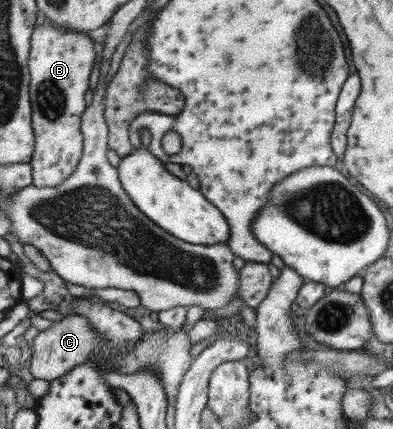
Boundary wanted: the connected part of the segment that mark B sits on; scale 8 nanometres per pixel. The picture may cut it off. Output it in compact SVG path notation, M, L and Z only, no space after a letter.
M50 26L33 27L29 40L27 69L29 72L29 101L31 108L31 127L34 133L33 153L28 164L31 166L31 186L35 188L54 188L70 177L82 154L81 114L86 102L84 94L88 90L88 78L94 62L93 40L85 33L54 30Z

